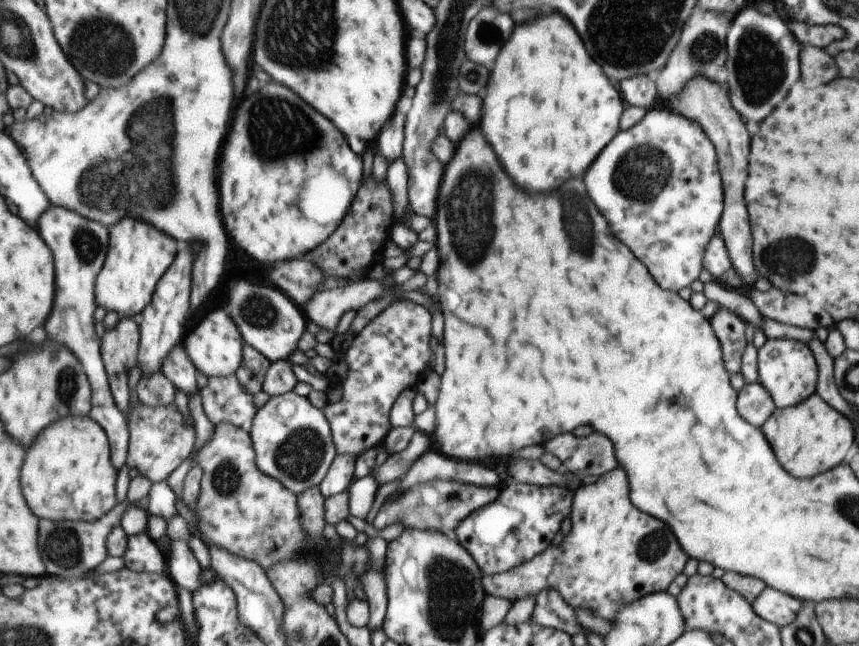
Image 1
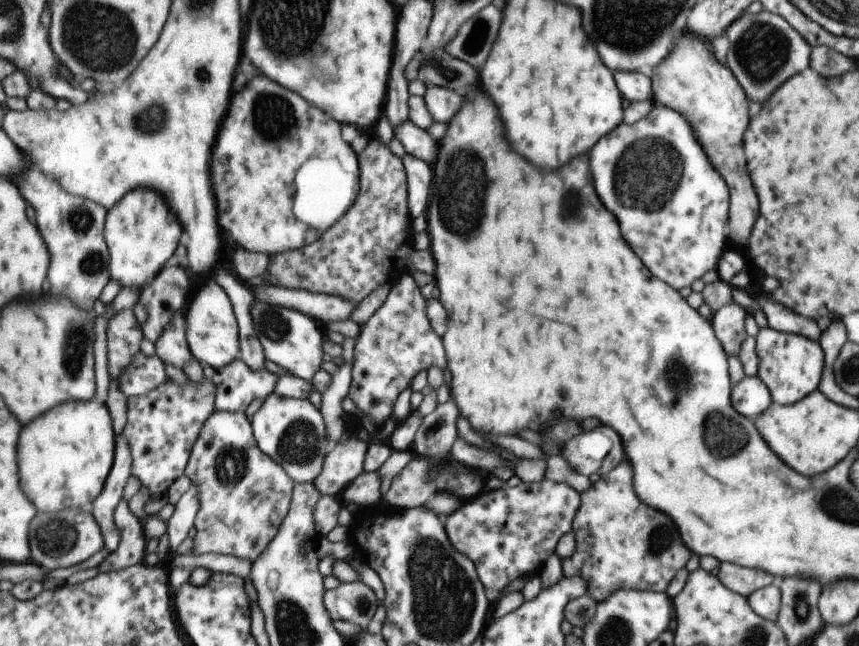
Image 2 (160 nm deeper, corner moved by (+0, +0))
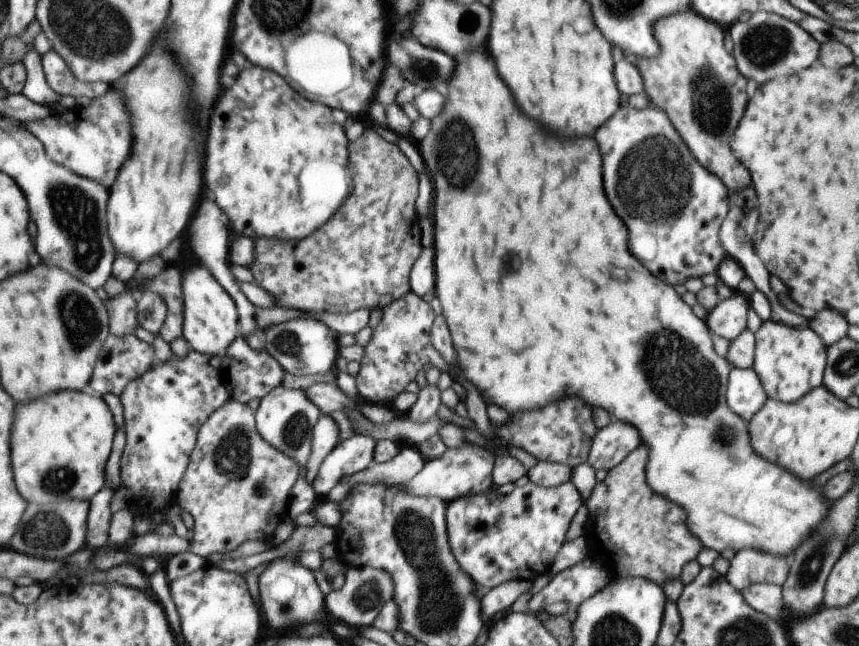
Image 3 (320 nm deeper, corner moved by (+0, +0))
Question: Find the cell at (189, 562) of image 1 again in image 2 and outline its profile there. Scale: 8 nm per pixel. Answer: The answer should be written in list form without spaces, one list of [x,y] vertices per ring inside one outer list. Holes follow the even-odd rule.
[[[191,484],[189,490],[181,496],[174,508],[175,511],[168,521],[168,537],[172,555],[175,549],[183,544],[183,540],[189,536],[191,528],[194,527],[200,508],[198,487]]]

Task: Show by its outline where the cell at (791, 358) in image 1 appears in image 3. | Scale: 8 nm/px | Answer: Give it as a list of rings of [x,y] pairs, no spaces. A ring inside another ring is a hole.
[[[769,318],[754,332],[754,340],[754,359],[751,367],[757,373],[767,399],[792,403],[823,384],[827,347],[816,331],[808,326],[790,327],[773,322]]]

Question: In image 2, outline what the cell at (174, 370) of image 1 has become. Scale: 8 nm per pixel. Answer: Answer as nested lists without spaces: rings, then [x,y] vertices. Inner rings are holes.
[[[184,312],[176,314],[167,330],[155,342],[155,352],[165,364],[172,364],[183,368],[189,360],[195,360],[186,337],[186,315]]]

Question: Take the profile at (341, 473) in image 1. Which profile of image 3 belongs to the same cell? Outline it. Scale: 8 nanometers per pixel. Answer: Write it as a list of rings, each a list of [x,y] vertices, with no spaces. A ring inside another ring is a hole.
[[[353,435],[353,438],[347,439],[335,447],[335,450],[327,456],[321,465],[319,474],[312,482],[317,494],[324,499],[343,478],[351,476],[360,470],[363,470],[367,465],[373,462],[374,444],[376,442],[371,437],[365,435]]]

